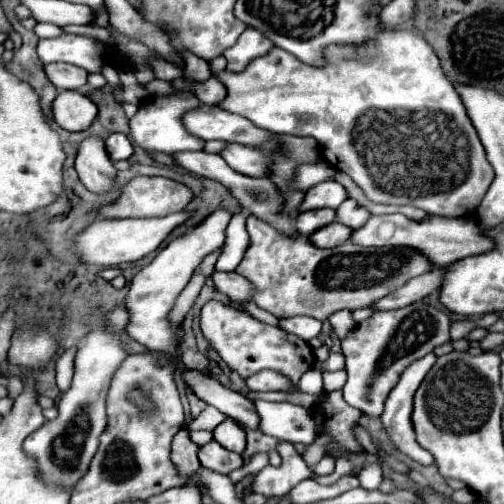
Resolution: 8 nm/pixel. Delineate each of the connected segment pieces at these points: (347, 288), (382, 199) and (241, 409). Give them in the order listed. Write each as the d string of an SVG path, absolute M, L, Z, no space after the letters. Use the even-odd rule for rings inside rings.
M256 216L246 220L246 228L250 246L236 272L254 284L252 302L276 318L304 314L326 320L342 308L368 308L374 300L390 294L394 288L400 288L406 280L424 274L432 266L410 248L358 248L348 242L328 250L314 248L308 238L286 238Z
M400 26L394 30L386 30L386 32L378 34L374 40L370 40L370 44L362 44L362 46L330 46L330 48L326 48L324 58L326 58L324 66L310 66L310 64L302 64L296 56L290 56L290 52L286 52L282 48L272 48L266 56L254 58L242 72L228 72L228 70L216 72L216 78L228 88L228 98L220 104L220 108L226 108L228 112L234 112L234 114L242 114L248 120L252 120L258 128L266 128L274 134L316 138L324 160L328 160L336 170L346 172L364 190L366 198L372 202L396 204L396 206L410 204L410 206L422 208L428 214L438 214L438 216L464 216L462 208L476 208L480 204L482 196L486 194L486 190L492 184L494 170L492 170L490 162L486 160L484 148L476 134L476 128L472 126L472 122L466 114L466 108L464 108L458 92L454 90L454 84L444 76L438 56L434 54L434 50L426 42L426 38L414 26Z
M184 372L184 382L194 390L194 394L198 398L216 406L222 414L234 418L244 428L258 430L260 416L254 408L254 402L248 400L244 394L238 394L238 392L222 386L208 374L200 374L200 372Z

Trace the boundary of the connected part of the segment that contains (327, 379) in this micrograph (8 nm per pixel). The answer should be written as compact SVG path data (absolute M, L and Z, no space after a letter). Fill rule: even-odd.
M336 370L336 372L322 372L324 374L324 388L326 392L332 390L340 390L346 382L346 372L344 370Z

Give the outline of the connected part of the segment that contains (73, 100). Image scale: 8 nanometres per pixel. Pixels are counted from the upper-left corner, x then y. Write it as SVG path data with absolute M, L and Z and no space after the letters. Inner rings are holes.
M76 90L60 92L52 102L54 122L60 128L70 130L70 132L86 130L94 122L96 114L98 114L96 104L88 96L76 92Z

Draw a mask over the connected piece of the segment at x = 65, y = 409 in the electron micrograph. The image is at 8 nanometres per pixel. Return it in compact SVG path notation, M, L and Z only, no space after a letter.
M120 304L112 312L108 312L92 332L82 338L76 352L76 372L72 386L68 392L62 394L58 402L58 418L38 428L24 442L24 450L38 460L42 476L56 486L72 488L84 476L90 460L96 454L98 438L106 428L108 388L124 358L128 358L128 350L122 342L122 336L128 334L128 322L130 312Z

